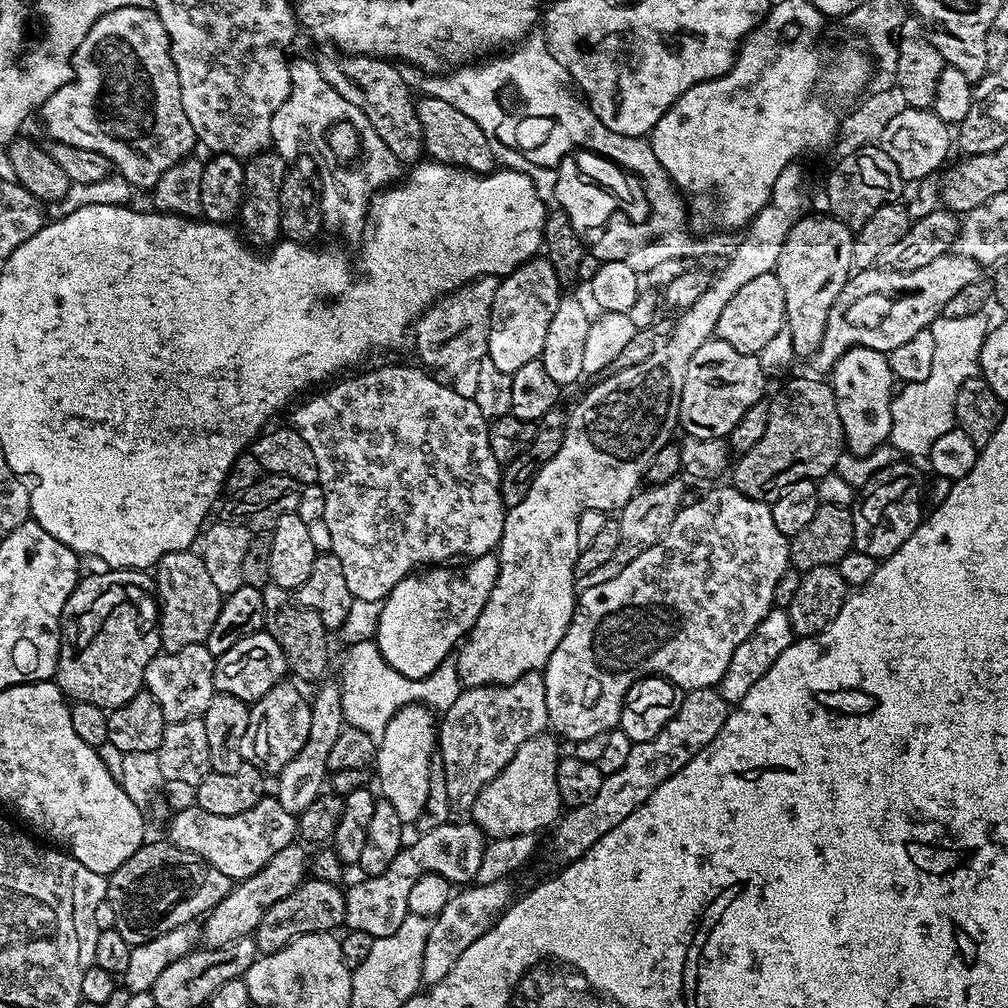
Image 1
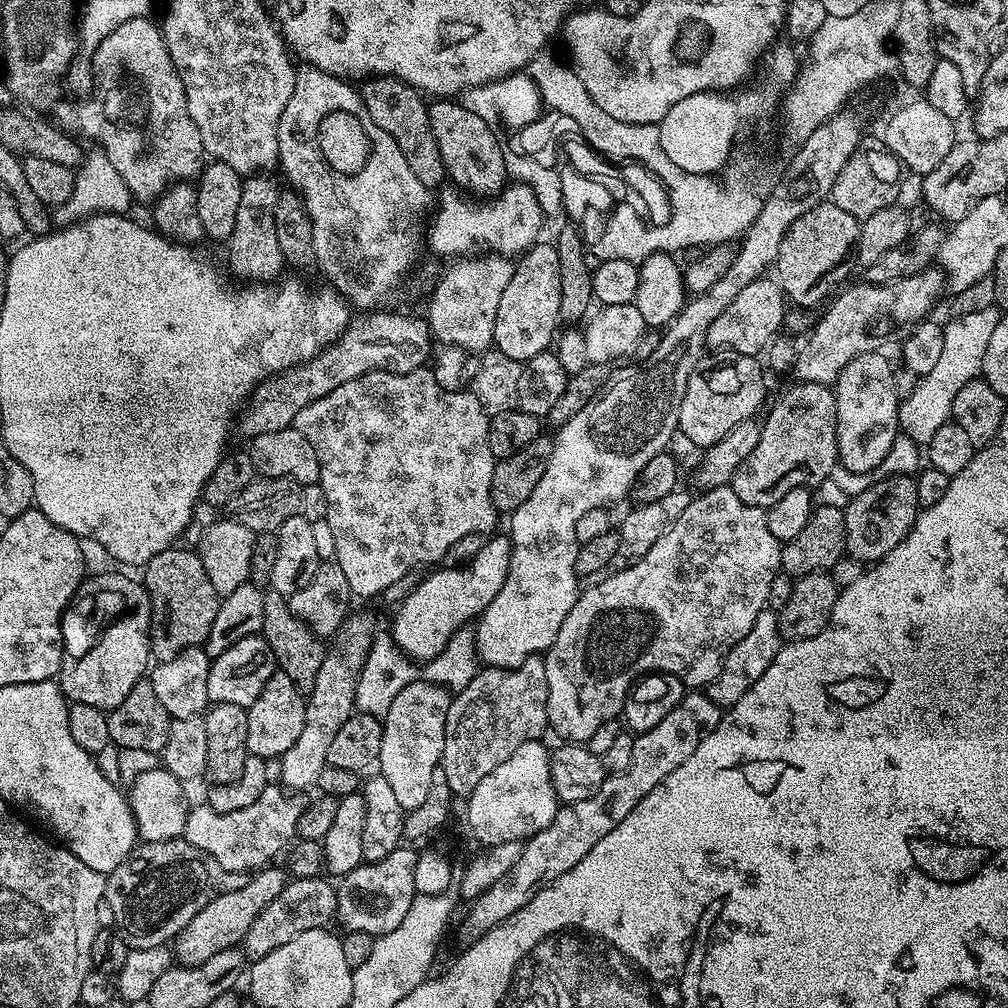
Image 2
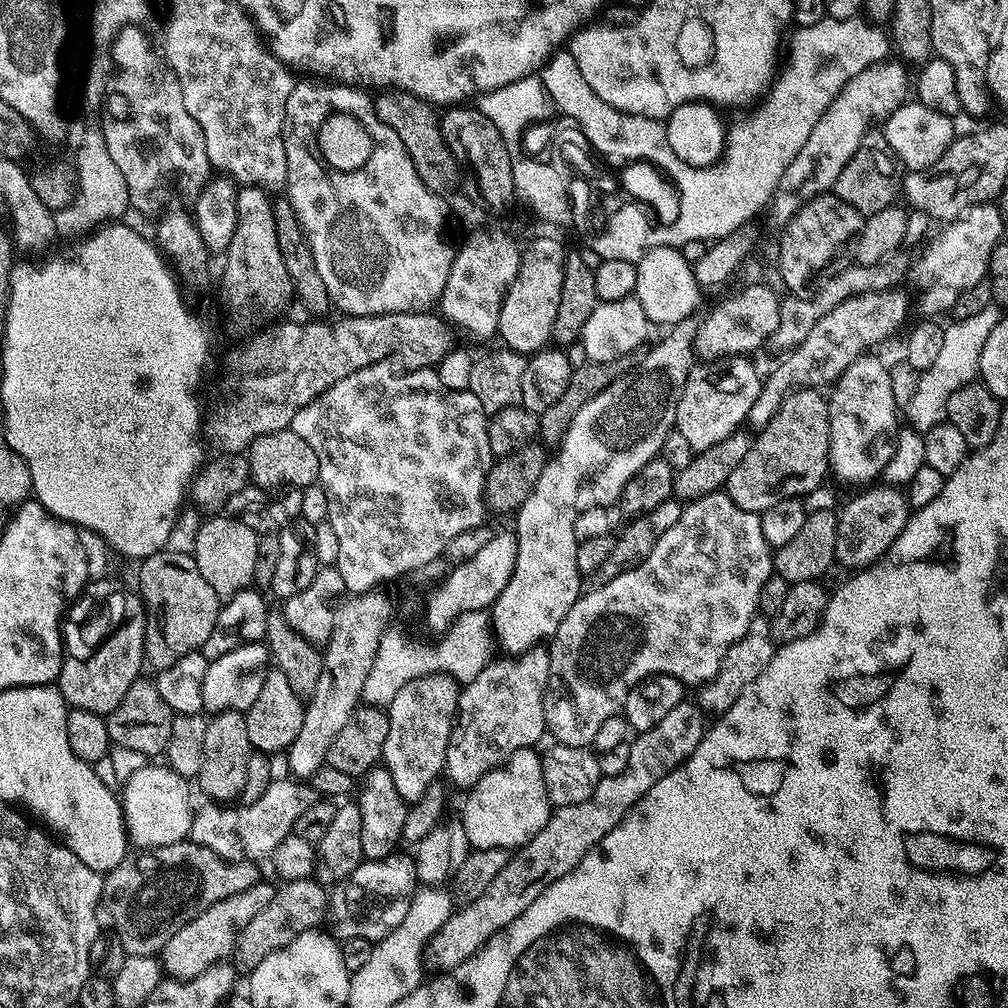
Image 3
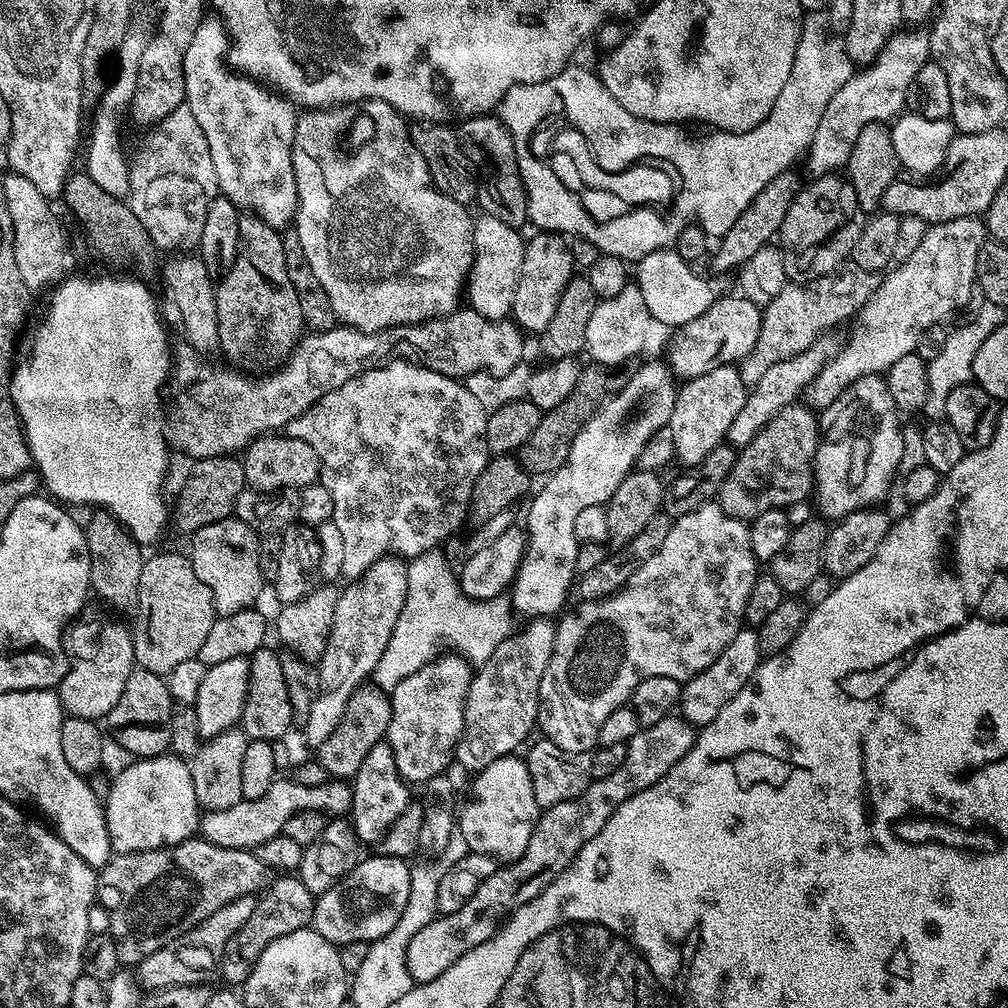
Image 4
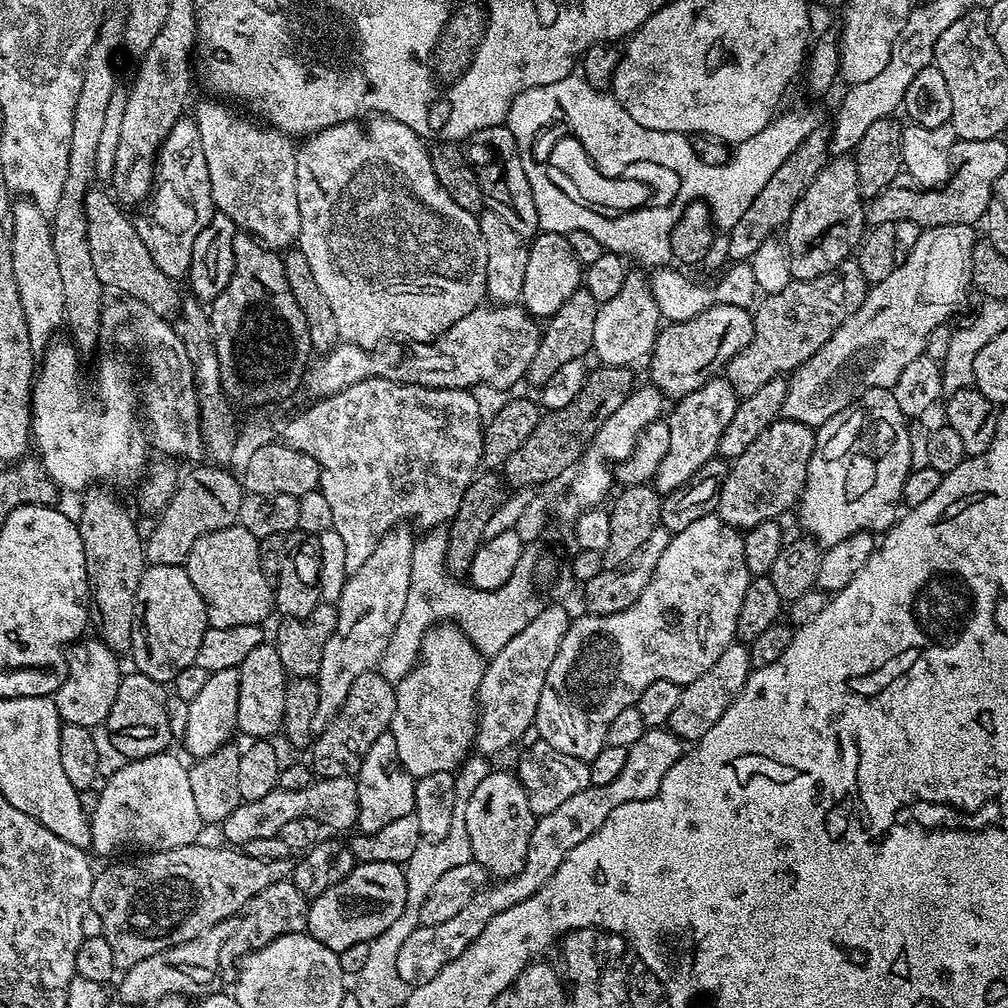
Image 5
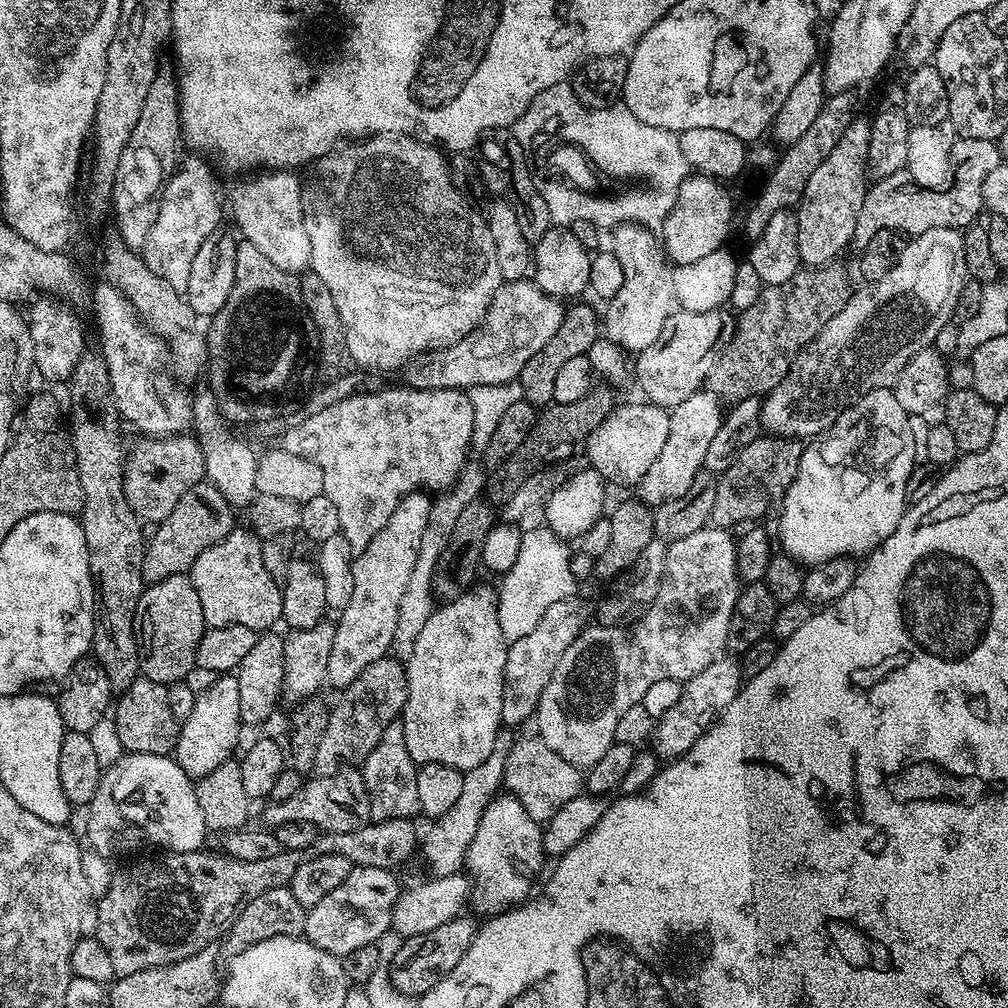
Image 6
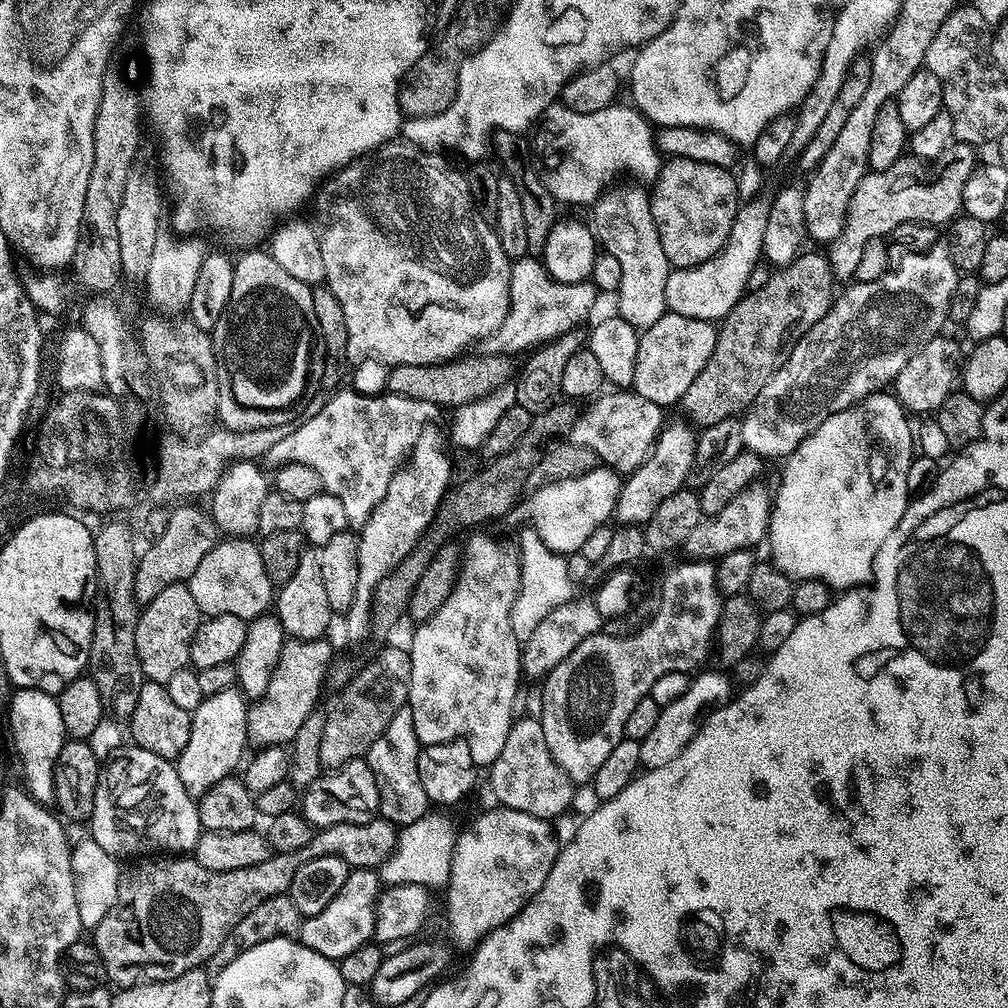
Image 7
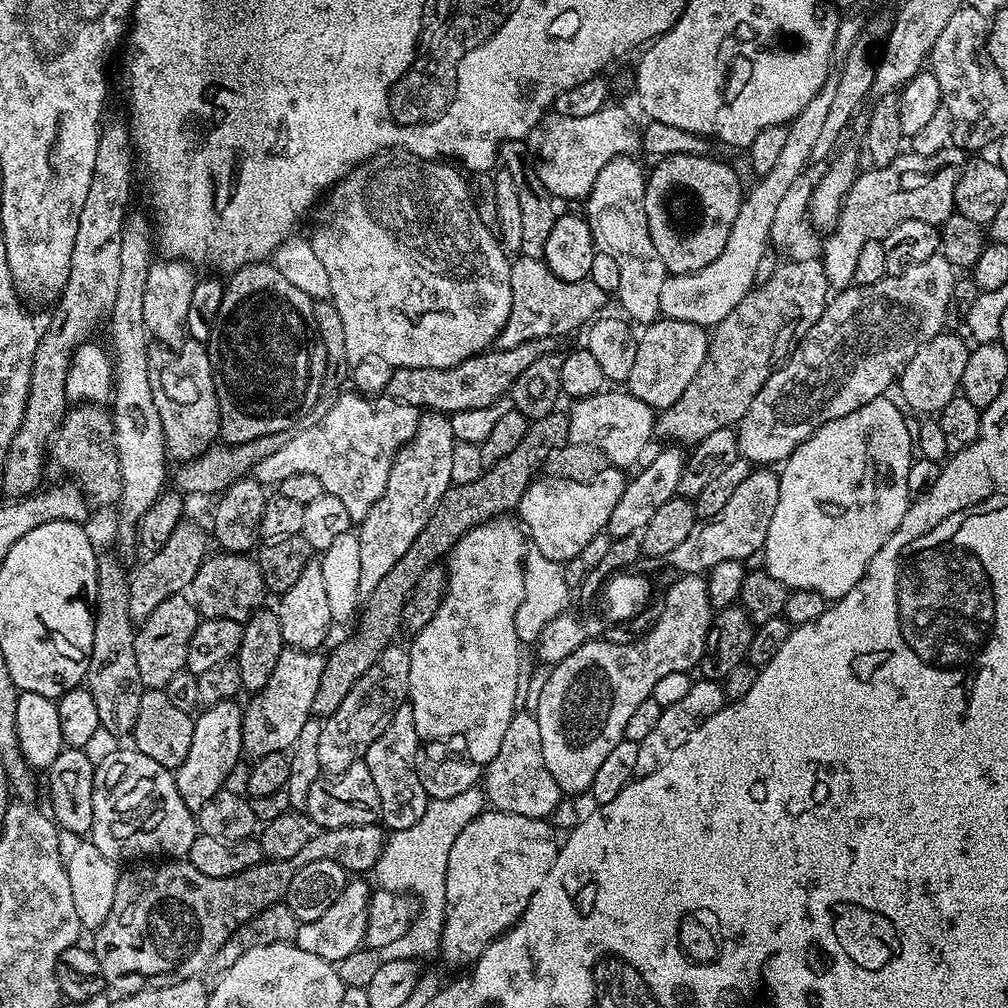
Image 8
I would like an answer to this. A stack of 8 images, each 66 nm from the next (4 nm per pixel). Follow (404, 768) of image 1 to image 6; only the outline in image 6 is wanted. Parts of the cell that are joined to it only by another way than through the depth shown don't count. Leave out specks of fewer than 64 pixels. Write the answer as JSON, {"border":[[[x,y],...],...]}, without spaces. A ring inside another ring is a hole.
{"border":[[[473,586],[464,595],[456,600],[449,600],[443,606],[437,607],[429,614],[425,626],[419,631],[417,640],[413,644],[413,650],[406,657],[406,671],[408,673],[408,693],[404,703],[404,711],[400,725],[402,734],[406,738],[406,750],[410,750],[410,758],[418,766],[422,764],[445,764],[451,768],[465,773],[469,772],[478,762],[486,760],[486,754],[490,754],[498,747],[496,735],[502,729],[502,698],[504,697],[504,671],[506,670],[506,658],[508,657],[509,642],[504,639],[502,630],[499,628],[499,616],[496,613],[497,589],[479,588]]]}

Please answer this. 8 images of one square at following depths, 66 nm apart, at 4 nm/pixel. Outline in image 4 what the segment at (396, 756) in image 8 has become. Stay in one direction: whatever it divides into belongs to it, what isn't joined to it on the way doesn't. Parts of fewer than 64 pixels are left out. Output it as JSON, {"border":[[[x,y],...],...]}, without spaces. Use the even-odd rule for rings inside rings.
{"border":[[[381,742],[366,754],[366,759],[362,761],[362,767],[358,769],[358,774],[351,777],[352,786],[352,811],[350,819],[354,830],[358,834],[361,845],[379,845],[382,838],[394,826],[394,822],[406,810],[410,802],[410,785],[398,774],[398,766],[394,762],[394,750],[390,750],[387,742]]]}

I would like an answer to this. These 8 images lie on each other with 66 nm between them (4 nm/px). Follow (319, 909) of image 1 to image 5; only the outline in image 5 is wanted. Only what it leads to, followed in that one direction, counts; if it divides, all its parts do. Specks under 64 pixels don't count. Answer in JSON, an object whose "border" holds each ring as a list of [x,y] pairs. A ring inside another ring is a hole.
{"border":[[[291,879],[279,880],[274,882],[274,886],[266,886],[266,890],[262,890],[262,894],[255,896],[243,912],[239,913],[234,934],[230,934],[230,938],[222,946],[221,961],[225,965],[235,965],[252,953],[261,952],[263,948],[270,946],[270,942],[286,934],[307,933],[309,903],[309,897],[304,896],[302,890],[292,884]]]}

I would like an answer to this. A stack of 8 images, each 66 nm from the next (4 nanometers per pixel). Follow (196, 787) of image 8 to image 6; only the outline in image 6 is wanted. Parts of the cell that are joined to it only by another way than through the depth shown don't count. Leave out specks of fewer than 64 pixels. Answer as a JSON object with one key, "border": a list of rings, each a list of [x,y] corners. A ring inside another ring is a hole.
{"border":[[[220,674],[217,675],[214,686],[210,690],[199,693],[194,702],[194,710],[180,724],[180,737],[176,739],[174,749],[174,759],[177,764],[182,766],[182,770],[193,778],[199,778],[210,774],[210,770],[218,770],[222,762],[233,759],[236,743],[240,740],[240,731],[242,725],[240,722],[240,711],[238,710],[238,682],[235,675]]]}

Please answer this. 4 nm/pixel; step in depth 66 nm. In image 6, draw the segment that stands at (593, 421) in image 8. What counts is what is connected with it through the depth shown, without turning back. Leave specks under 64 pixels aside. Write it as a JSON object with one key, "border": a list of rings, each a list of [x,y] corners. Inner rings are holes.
{"border":[[[647,402],[639,403],[617,403],[605,421],[590,433],[586,443],[587,463],[591,468],[603,476],[605,481],[612,483],[613,480],[624,488],[631,484],[632,487],[639,485],[642,474],[650,470],[670,435],[669,409]]]}

